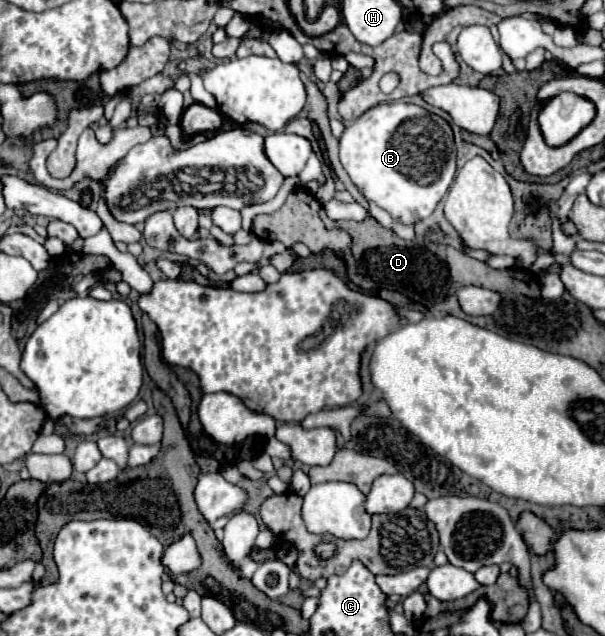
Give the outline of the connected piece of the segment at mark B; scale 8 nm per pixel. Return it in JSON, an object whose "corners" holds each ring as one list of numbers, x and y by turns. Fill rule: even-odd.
{"corners":[[386,102,366,110,360,118,348,124,340,138,340,162,366,200,376,202,390,212,392,218,412,226,416,220,428,218,448,192,456,172,456,146,452,128,444,118,412,102]]}

